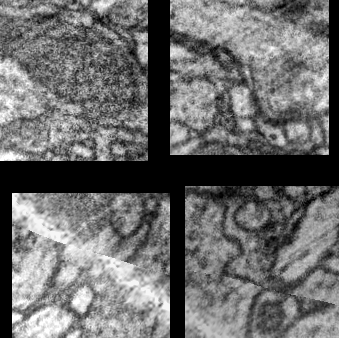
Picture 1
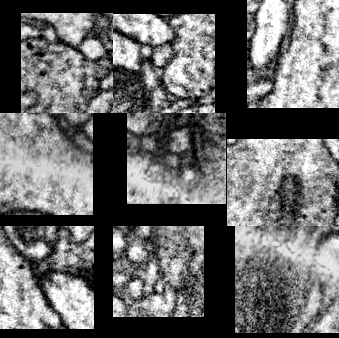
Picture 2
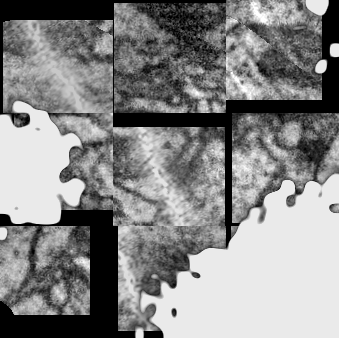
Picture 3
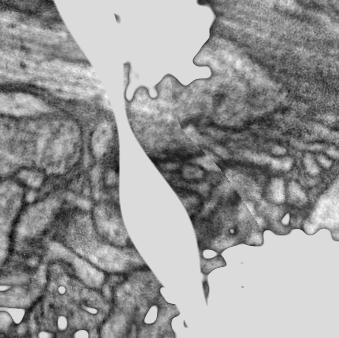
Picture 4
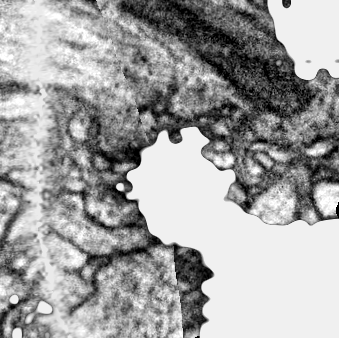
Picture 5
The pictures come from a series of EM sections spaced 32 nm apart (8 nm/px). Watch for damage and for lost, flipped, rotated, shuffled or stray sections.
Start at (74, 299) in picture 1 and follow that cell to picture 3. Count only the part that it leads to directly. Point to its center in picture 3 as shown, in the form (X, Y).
(58, 293)

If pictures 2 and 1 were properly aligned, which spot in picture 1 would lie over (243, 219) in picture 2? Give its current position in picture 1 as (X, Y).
(324, 55)

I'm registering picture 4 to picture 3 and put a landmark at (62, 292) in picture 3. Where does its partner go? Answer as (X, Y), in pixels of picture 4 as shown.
(41, 277)

